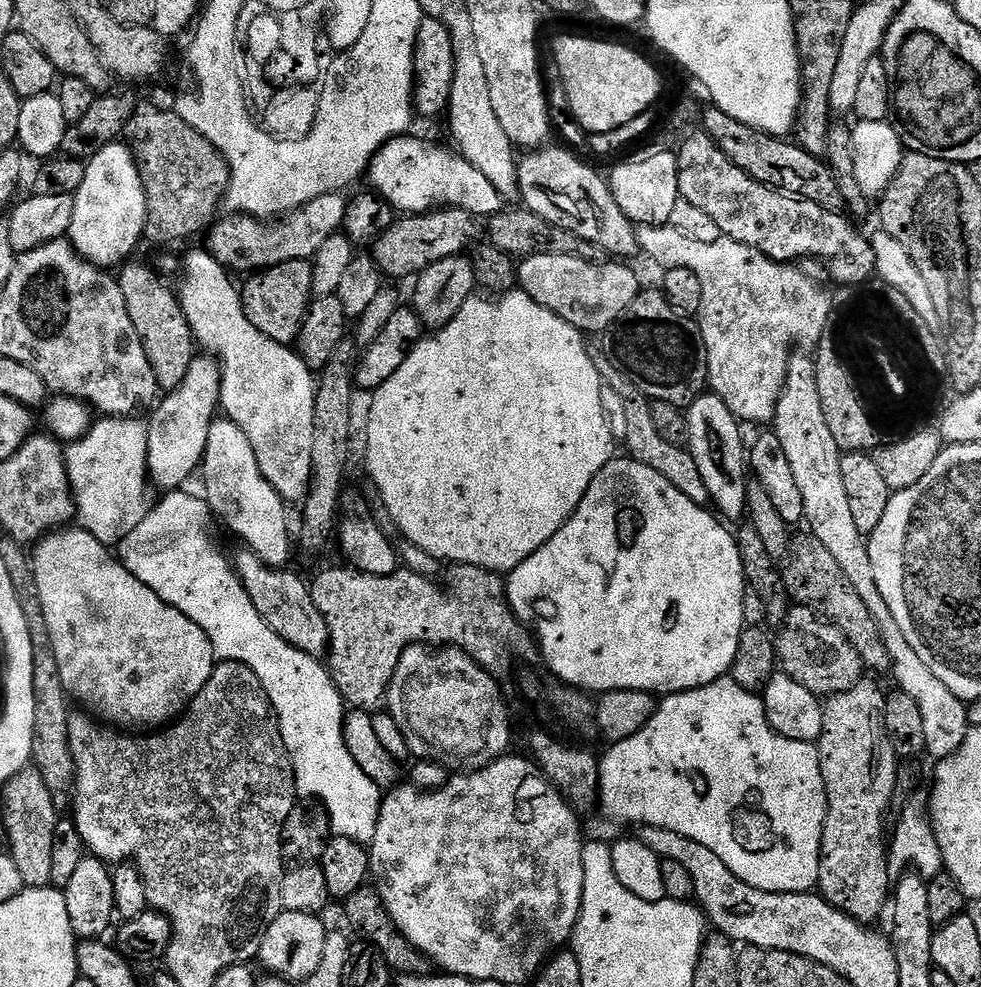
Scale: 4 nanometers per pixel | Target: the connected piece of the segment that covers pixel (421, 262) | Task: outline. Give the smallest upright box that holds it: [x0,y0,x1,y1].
[370,207,478,280]

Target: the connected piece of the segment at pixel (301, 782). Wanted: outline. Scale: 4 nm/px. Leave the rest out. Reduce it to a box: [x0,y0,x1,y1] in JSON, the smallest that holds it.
[118,490,382,846]

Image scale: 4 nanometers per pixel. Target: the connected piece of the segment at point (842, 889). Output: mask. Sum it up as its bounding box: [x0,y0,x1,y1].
[818,682,898,926]

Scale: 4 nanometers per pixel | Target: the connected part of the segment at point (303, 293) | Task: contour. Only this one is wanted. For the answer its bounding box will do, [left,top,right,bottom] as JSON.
[240,260,312,345]

